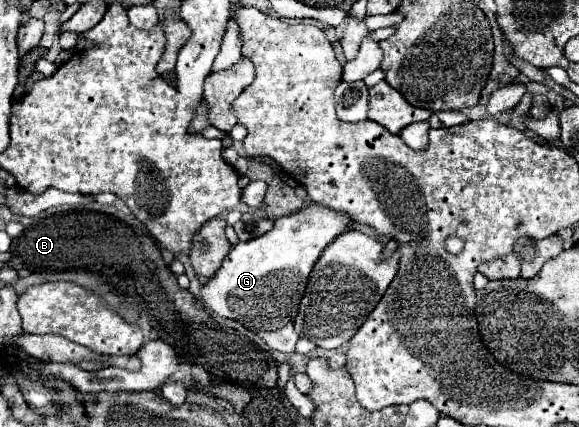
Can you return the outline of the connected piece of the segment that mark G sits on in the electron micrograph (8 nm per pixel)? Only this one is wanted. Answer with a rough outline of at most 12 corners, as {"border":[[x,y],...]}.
{"border":[[310,204],[230,250],[202,284],[214,314],[294,352],[294,318],[348,216]]}

